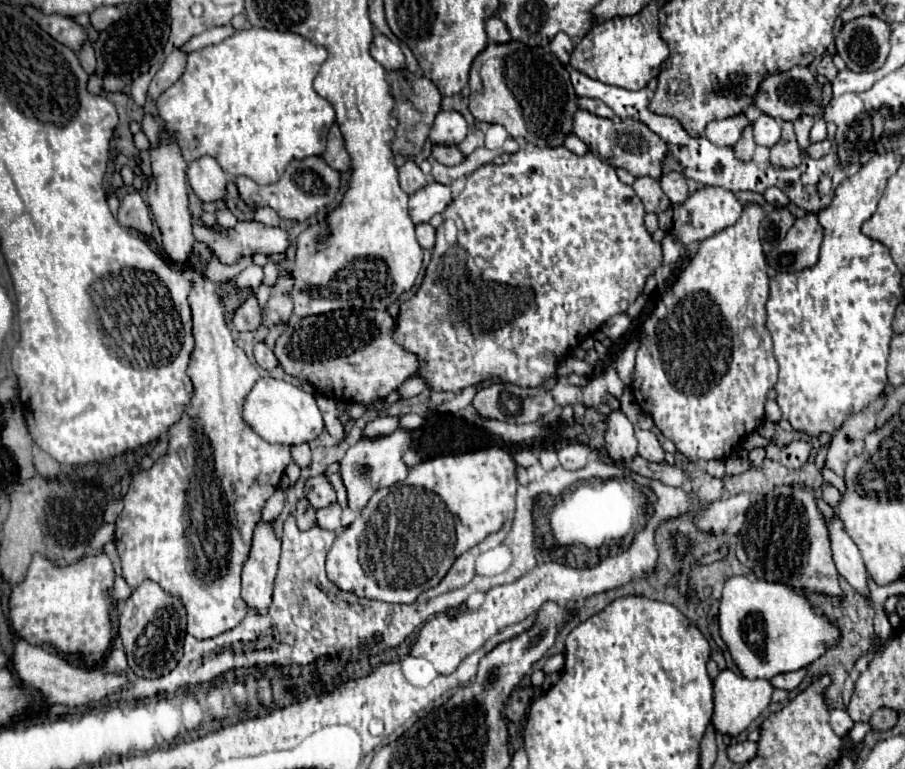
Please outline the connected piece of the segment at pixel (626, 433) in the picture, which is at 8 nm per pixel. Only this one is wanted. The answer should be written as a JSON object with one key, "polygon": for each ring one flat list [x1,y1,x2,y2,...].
{"polygon":[[612,410,610,414,604,416,604,422,606,422,606,434,604,434,604,440,606,440,606,450,608,450,608,456,612,460,630,460,634,458,638,452,636,452,636,438,634,438,634,428,632,428,632,422,626,418,626,414,622,410]]}

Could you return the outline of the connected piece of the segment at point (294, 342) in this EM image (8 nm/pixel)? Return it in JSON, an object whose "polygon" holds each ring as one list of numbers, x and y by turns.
{"polygon":[[334,310,318,316,306,316,290,324,290,328,286,328,286,334,282,332,282,336,276,340,274,354,286,374,306,380,322,396,348,404,370,404,376,398,388,396,406,378,412,378,420,366,420,360,414,354,406,352,392,340,394,324,394,316,390,316,386,310]]}

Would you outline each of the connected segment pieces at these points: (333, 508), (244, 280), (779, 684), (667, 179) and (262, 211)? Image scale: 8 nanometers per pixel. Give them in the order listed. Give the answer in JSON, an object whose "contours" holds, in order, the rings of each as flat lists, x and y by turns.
{"contours":[[[332,502,330,506,316,510,316,526,336,532,340,528,340,514,342,514,340,506,336,502]],[[252,264,234,278,234,286,236,288,252,288,252,290,256,290,260,286,260,282,262,282,262,276,264,276,262,268]],[[804,670,786,672,770,678,770,684,774,684,774,688,780,688,780,690,794,690,802,682,802,678,804,678]],[[666,172,660,178,660,186,664,190,664,194,670,198,672,204,680,204,686,200,688,196,688,184,686,178,680,172]],[[258,208,254,220,262,222,266,226,278,226,280,224,280,218,278,218,278,214,272,208]]]}

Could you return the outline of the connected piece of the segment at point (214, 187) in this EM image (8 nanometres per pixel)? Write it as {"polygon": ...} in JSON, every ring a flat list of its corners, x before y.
{"polygon":[[202,156,188,166,188,182,202,202,222,202,230,176,212,156]]}

